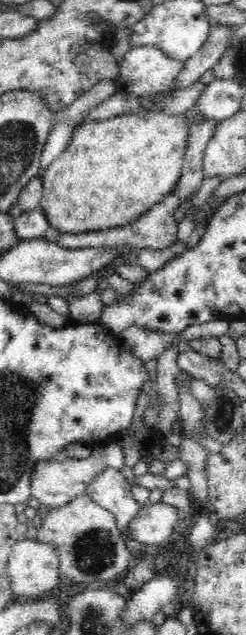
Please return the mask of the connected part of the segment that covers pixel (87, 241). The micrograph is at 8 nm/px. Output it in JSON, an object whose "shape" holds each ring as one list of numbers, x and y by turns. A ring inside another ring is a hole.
{"shape":[[174,191,168,192,158,203,146,210,146,213,141,213,137,218,134,218,130,223,121,225,120,227,109,227,108,229,82,232,79,234,60,233,56,238,56,244,68,249,84,249,90,247,134,247,135,249,153,249,162,250,170,247,177,242,176,231,178,223,174,218,174,213,178,209,181,201,177,198]]}

